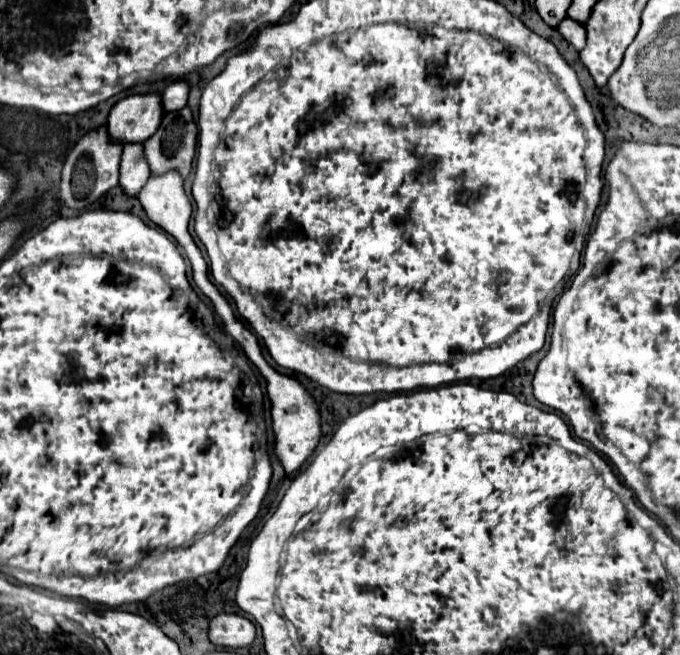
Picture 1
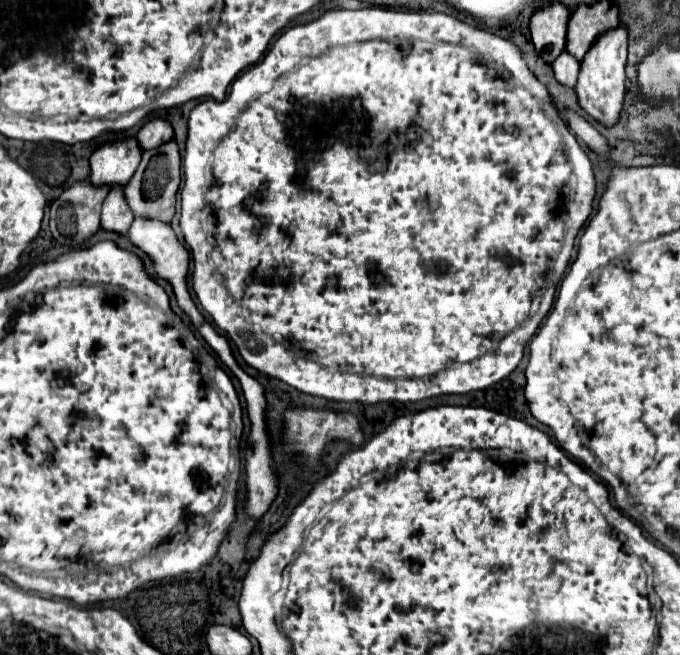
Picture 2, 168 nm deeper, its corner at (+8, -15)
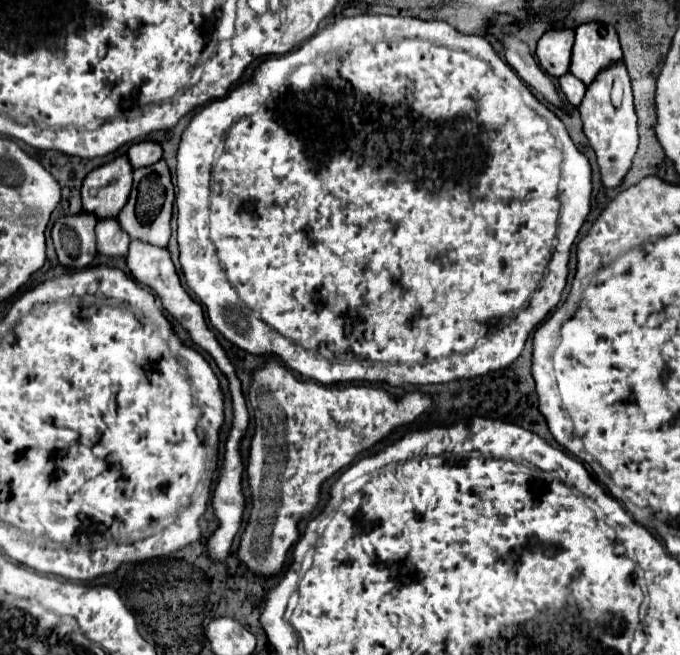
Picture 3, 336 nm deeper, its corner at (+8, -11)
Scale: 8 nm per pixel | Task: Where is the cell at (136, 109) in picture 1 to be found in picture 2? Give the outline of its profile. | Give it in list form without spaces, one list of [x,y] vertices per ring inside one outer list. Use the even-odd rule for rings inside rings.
[[[133,138],[115,144],[105,144],[97,148],[89,158],[91,162],[89,182],[95,188],[127,186],[127,182],[137,170],[139,160],[141,160],[141,148]]]

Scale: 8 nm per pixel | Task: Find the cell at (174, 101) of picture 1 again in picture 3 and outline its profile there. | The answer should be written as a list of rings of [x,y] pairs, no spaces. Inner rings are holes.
[[[145,140],[145,142],[133,144],[133,146],[129,148],[127,156],[129,156],[129,162],[133,164],[133,168],[149,166],[149,164],[155,164],[157,160],[161,160],[163,148],[161,148],[161,144],[155,142],[155,140]]]

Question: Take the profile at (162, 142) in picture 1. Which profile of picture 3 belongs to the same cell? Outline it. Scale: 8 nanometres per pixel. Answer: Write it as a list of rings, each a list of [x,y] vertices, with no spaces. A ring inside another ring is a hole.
[[[161,158],[159,162],[151,166],[137,168],[133,172],[133,190],[129,194],[129,200],[125,202],[125,208],[119,212],[119,224],[123,226],[125,232],[129,232],[131,238],[139,238],[157,246],[167,246],[169,236],[171,236],[171,216],[173,216],[173,182],[171,182],[171,172]]]

